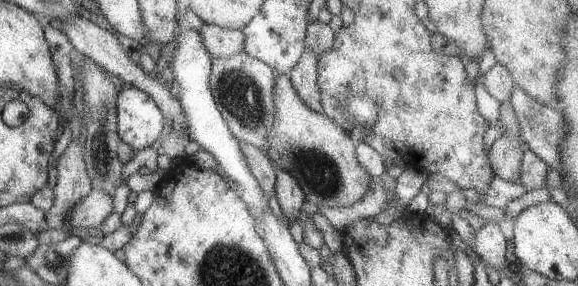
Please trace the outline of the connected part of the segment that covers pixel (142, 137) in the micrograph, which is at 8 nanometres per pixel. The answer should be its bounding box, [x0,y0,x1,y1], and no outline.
[116,86,164,152]

